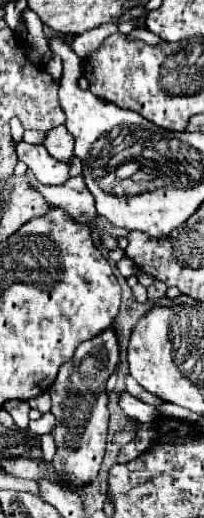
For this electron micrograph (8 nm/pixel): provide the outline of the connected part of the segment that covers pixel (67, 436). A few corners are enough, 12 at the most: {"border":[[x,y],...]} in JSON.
{"border":[[115,329],[81,343],[53,387],[53,459],[79,489],[99,471]]}

